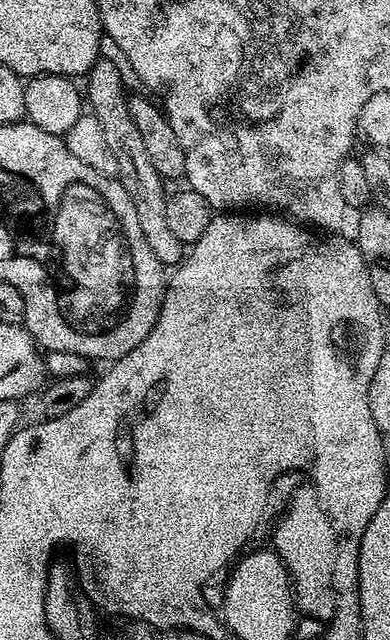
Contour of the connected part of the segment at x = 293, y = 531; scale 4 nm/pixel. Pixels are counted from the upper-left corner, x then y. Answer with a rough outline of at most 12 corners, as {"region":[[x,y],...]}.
{"region":[[298,484],[272,546],[298,612],[335,615],[339,539],[312,484]]}

